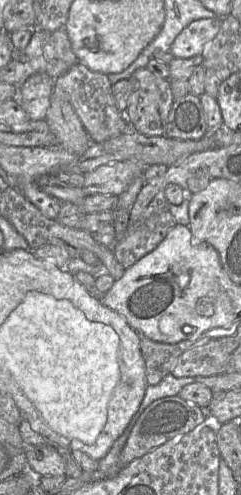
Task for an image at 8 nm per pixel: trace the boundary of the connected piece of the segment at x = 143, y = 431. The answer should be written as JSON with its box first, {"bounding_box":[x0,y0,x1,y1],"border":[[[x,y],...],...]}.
{"bounding_box":[120,396,207,466],"border":[[[180,396],[164,397],[153,401],[139,416],[120,455],[120,463],[126,466],[176,436],[182,436],[207,422],[206,410]]]}

